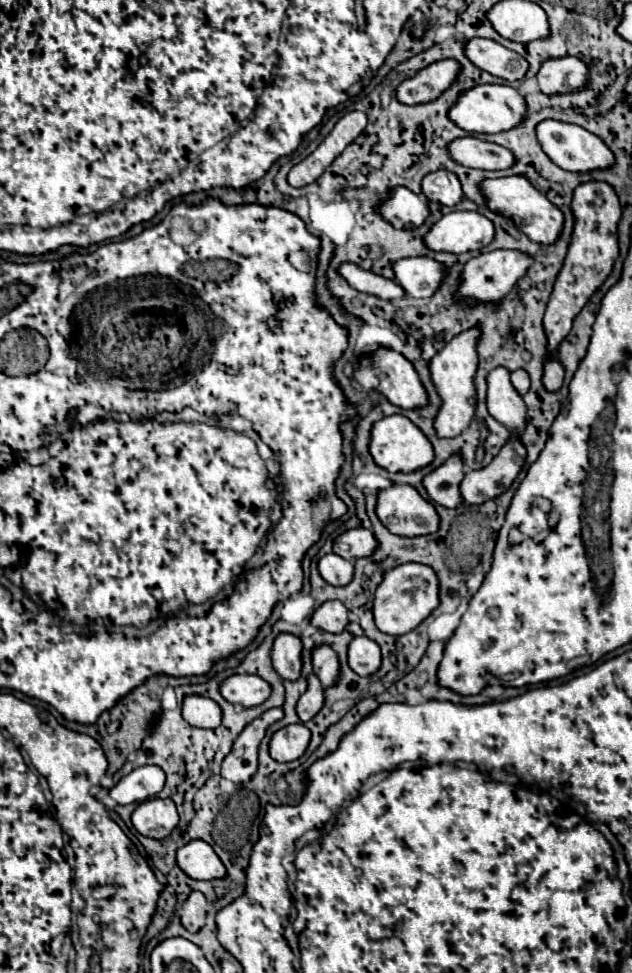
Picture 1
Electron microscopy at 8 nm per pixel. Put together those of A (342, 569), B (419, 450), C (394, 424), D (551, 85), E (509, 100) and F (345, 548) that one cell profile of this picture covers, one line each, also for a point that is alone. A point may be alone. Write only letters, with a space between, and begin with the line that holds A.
A
B C
D
E
F

